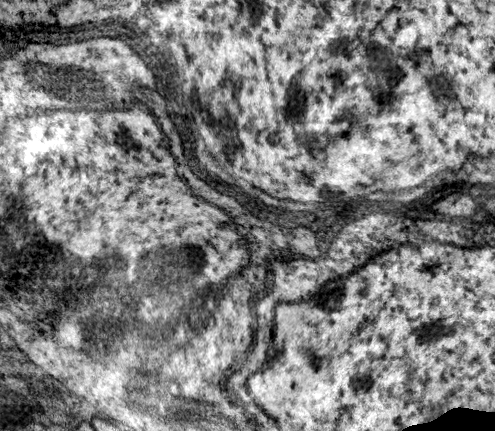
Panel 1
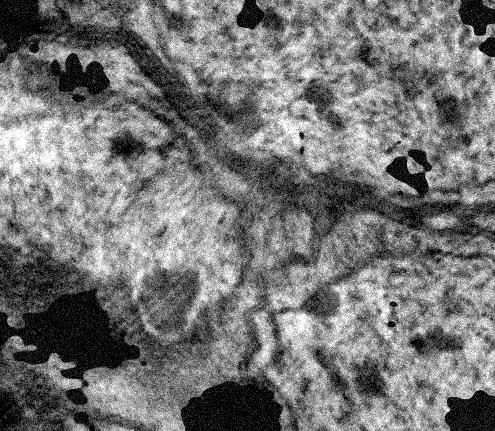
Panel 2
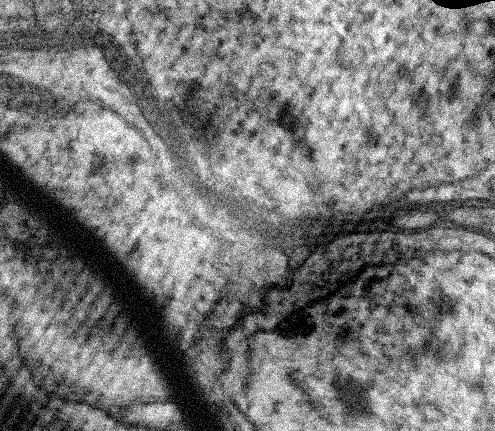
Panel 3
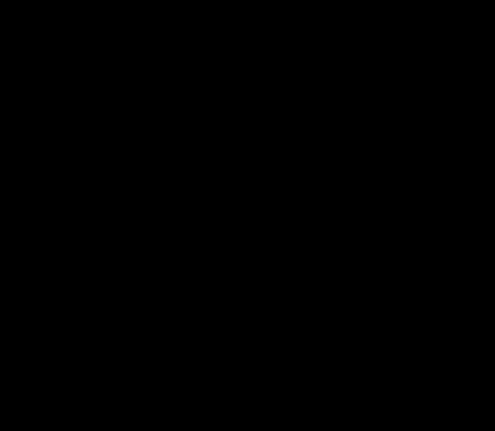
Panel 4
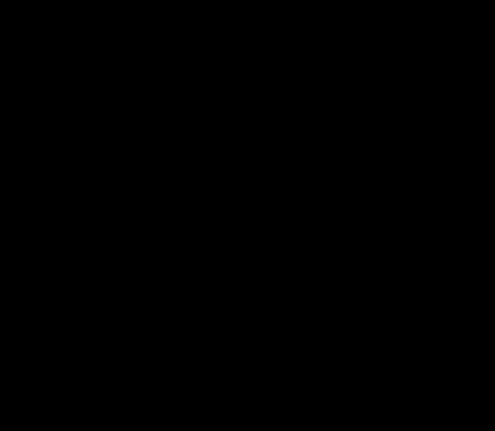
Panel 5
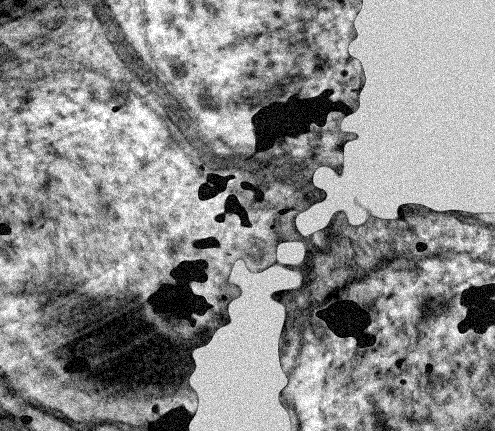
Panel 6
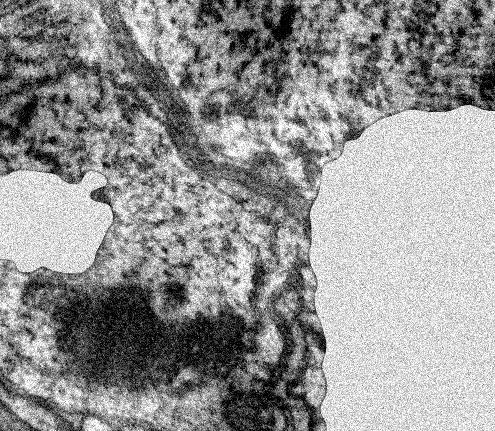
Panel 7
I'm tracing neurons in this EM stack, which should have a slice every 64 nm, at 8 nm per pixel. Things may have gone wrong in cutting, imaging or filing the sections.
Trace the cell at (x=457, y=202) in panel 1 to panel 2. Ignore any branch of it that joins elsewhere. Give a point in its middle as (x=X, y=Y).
(x=439, y=221)

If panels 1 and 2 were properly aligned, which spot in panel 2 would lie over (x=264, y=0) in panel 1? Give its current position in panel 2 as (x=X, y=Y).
(x=281, y=16)

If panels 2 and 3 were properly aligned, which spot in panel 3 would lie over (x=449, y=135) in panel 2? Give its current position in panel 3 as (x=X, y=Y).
(x=422, y=134)

